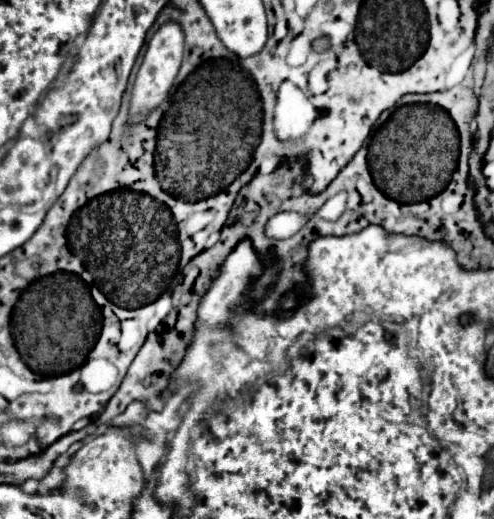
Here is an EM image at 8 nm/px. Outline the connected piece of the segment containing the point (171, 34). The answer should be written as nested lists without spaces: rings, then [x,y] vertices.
[[[167,22],[163,24],[155,36],[151,38],[151,42],[147,44],[147,52],[143,58],[143,64],[137,72],[135,78],[135,86],[131,92],[131,104],[129,104],[129,124],[139,124],[143,122],[151,110],[155,110],[169,94],[169,88],[179,72],[181,66],[181,58],[183,58],[183,30],[177,22]]]

